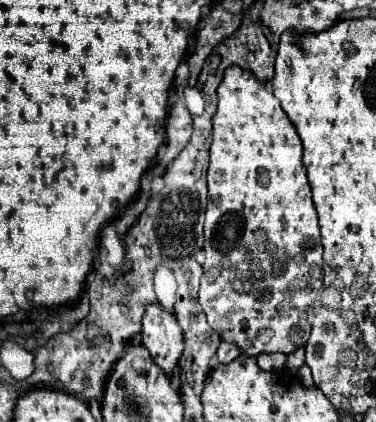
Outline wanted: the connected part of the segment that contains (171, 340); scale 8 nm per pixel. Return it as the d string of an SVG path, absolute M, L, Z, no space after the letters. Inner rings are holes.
M150 303L142 321L142 343L150 351L156 365L160 365L166 373L174 369L178 363L184 343L182 329L174 313L166 311L160 303Z

